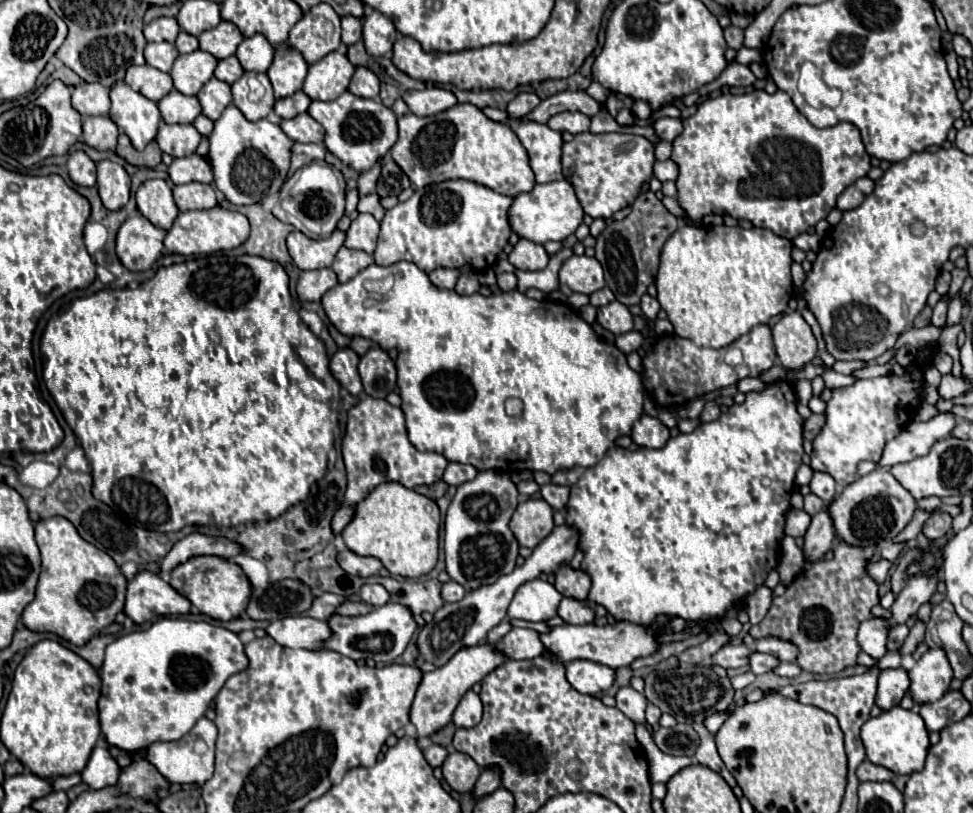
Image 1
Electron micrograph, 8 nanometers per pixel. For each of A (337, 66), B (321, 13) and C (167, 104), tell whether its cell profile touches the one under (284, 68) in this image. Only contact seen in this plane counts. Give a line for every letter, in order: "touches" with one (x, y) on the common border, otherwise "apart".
A: touches (305, 77)
B: touches (301, 54)
C: apart

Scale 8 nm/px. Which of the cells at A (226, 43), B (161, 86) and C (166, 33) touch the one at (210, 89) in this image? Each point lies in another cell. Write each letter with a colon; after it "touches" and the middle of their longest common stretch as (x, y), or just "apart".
A: apart
B: apart
C: apart

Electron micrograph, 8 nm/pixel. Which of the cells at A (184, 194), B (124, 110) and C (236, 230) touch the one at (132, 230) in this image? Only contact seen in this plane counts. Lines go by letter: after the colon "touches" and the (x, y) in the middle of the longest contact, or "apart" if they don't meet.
A: apart
B: apart
C: touches (163, 241)

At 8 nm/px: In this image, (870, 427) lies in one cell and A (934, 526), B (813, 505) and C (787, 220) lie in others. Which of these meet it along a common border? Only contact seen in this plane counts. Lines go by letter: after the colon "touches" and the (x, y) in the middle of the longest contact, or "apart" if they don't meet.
A: apart
B: apart
C: apart

